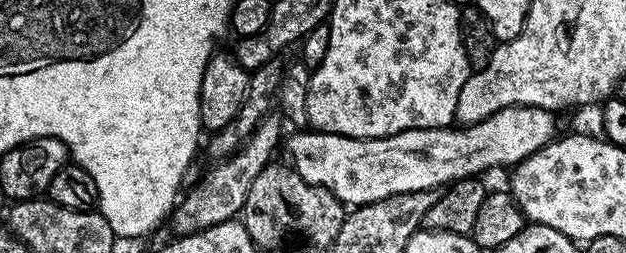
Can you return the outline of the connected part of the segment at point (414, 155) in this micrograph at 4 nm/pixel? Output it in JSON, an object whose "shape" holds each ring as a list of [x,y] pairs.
{"shape":[[[508,106],[499,112],[495,112],[491,116],[487,116],[487,120],[476,122],[470,126],[461,126],[457,130],[449,130],[448,125],[438,124],[436,126],[422,126],[419,130],[404,130],[398,134],[389,134],[385,138],[348,138],[342,134],[322,134],[320,132],[308,132],[309,134],[301,134],[305,132],[293,132],[289,138],[289,158],[294,170],[299,172],[299,176],[304,182],[311,182],[315,186],[327,188],[330,194],[335,195],[340,202],[346,207],[356,208],[358,206],[366,206],[372,202],[383,200],[392,194],[402,194],[403,192],[423,192],[424,190],[437,190],[438,188],[448,187],[450,184],[458,182],[460,178],[472,178],[474,176],[484,175],[484,170],[493,170],[496,166],[506,166],[512,168],[517,163],[522,162],[524,158],[529,158],[537,150],[541,150],[548,142],[554,141],[555,135],[558,133],[557,122],[554,111],[544,110],[538,106]]]}

